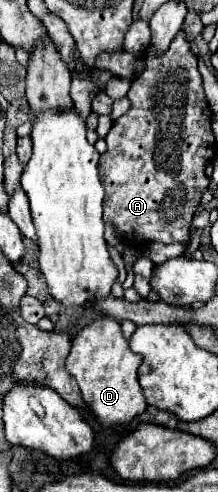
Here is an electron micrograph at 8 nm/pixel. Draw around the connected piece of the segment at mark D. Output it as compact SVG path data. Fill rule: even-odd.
M106 317L84 327L74 337L72 351L66 359L66 369L76 379L84 403L104 429L112 425L126 427L134 417L146 411L148 405L138 383L138 367L140 359L130 351L128 341L122 337L120 323Z

